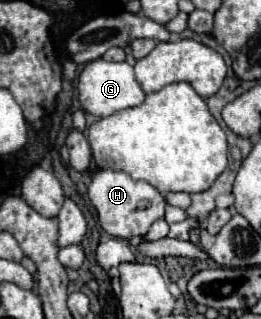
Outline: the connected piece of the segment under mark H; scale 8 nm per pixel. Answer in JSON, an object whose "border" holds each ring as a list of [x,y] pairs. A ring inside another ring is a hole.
{"border":[[[98,170],[88,186],[88,198],[98,212],[100,226],[116,238],[130,240],[132,236],[144,236],[150,226],[164,218],[166,198],[148,182],[136,182],[126,172],[118,170]]]}

